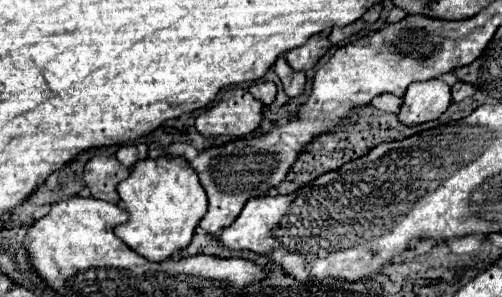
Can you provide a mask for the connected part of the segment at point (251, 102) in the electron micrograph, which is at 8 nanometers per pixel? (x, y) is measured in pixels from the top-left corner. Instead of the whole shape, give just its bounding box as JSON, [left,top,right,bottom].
[196,90,262,136]

